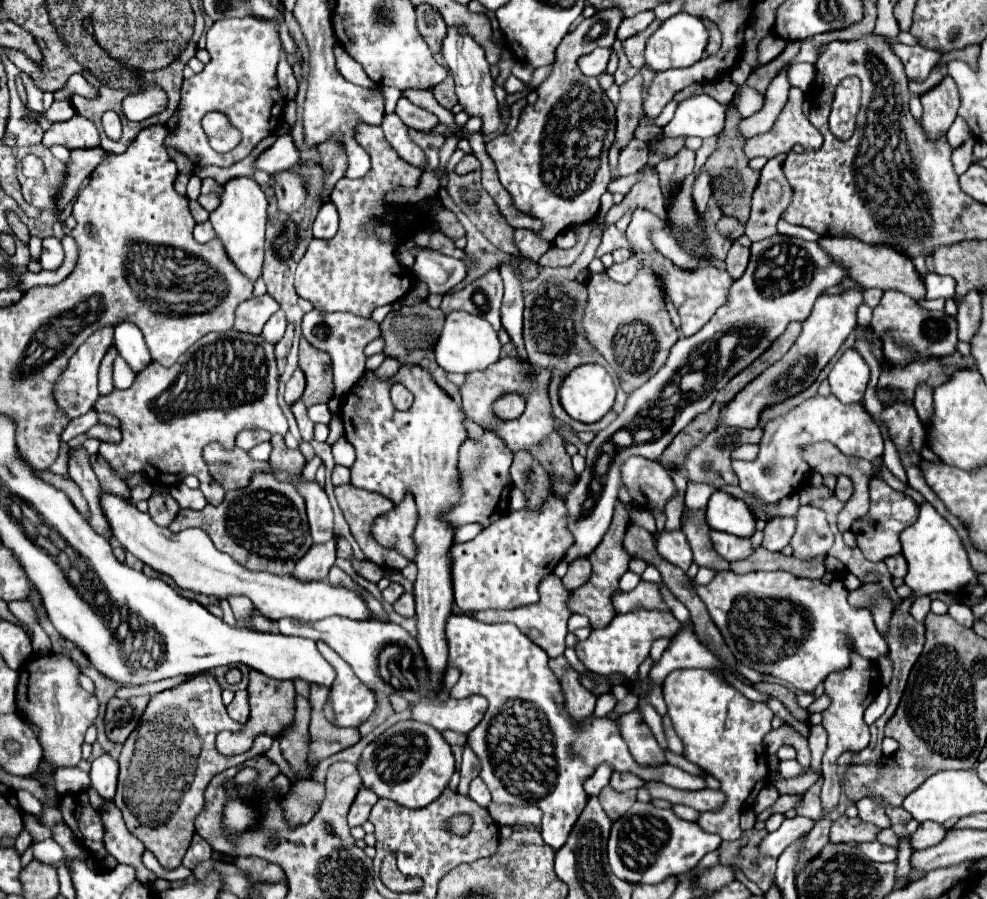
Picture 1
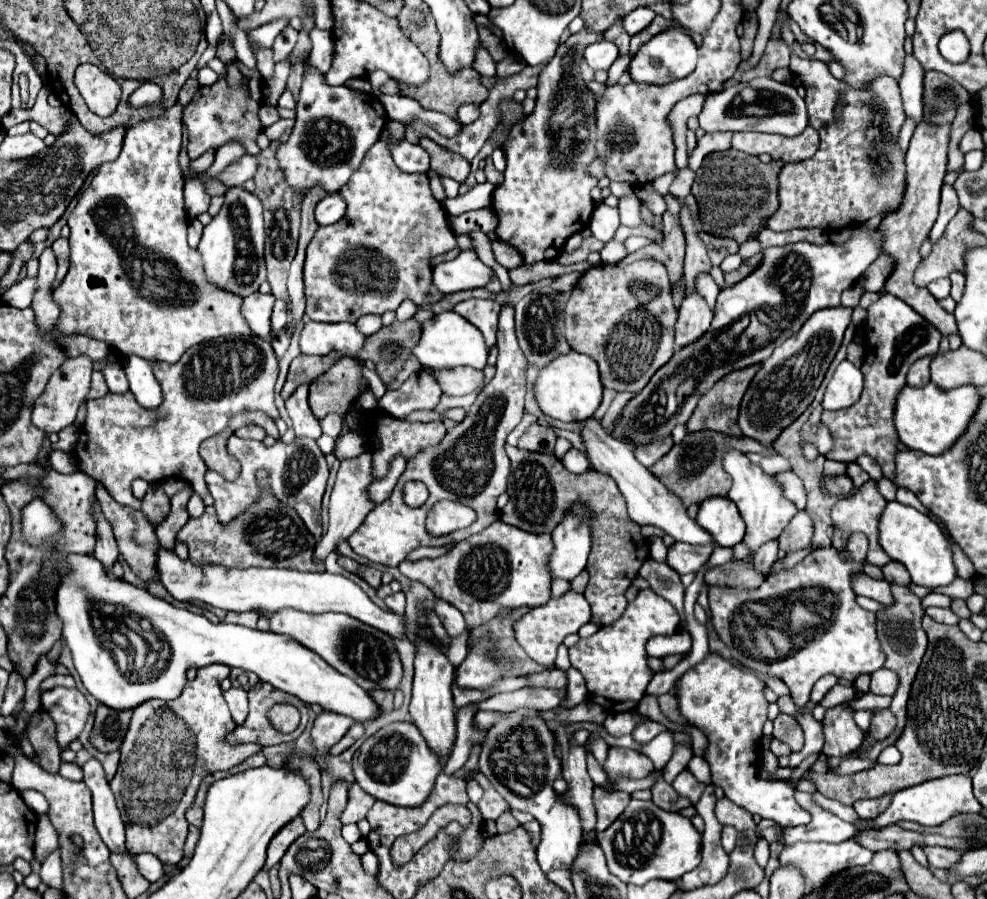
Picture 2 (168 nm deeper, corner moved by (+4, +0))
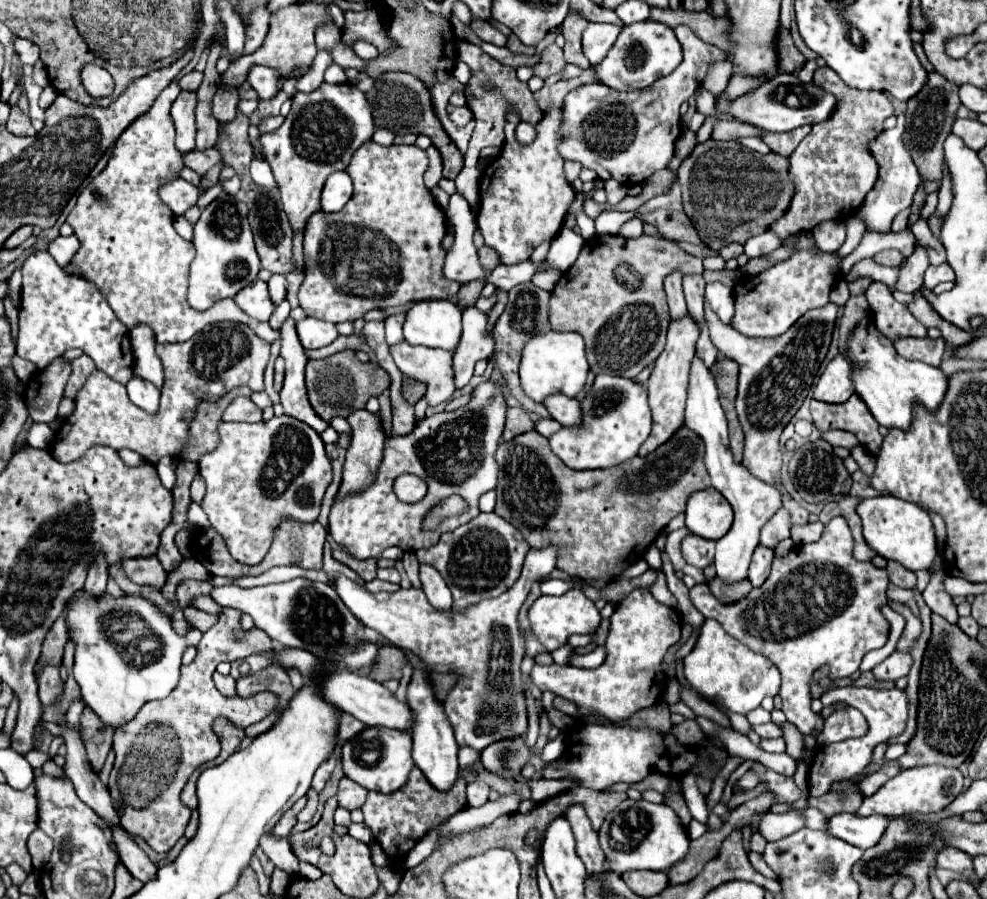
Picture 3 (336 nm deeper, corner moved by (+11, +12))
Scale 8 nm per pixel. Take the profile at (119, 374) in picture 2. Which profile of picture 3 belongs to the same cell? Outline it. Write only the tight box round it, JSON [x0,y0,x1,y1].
[16,252,134,384]

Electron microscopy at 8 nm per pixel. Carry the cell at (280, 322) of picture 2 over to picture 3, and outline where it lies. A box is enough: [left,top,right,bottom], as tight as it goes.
[268,274,286,306]

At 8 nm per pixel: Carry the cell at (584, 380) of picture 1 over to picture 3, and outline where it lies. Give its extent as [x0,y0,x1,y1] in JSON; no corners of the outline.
[520,332,588,402]

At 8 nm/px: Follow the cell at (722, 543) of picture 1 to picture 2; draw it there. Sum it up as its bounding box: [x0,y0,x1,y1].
[581,418,715,544]

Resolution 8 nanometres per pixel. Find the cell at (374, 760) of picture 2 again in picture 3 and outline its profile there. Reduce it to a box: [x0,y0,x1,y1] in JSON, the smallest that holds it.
[342,728,414,794]

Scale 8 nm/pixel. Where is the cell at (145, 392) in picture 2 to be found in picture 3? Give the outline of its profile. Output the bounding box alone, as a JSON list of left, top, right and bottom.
[126,376,160,414]

